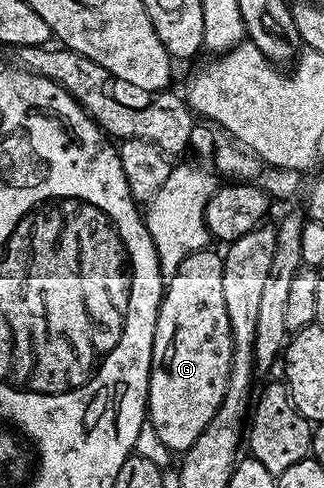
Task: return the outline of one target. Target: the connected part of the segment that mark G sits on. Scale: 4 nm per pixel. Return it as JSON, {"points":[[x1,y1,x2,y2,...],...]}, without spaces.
{"points":[[204,249,202,251,194,251,186,254,185,259,179,265,178,269,168,280,167,286,163,291,161,301,161,312,157,314,157,324,155,325,155,337,153,338,153,356,151,357,151,369,149,370,149,406,147,408,147,423,157,434,157,439,169,451,178,451,184,453,188,451,191,445,195,445,195,441,203,433,203,429,207,429,207,425,215,418,221,402,225,400,225,390,227,389,227,381,229,380,229,370,231,369,231,361,233,360,233,334,231,333,231,325,227,317,227,305,223,301,223,259,220,254,217,255,212,249]]}

